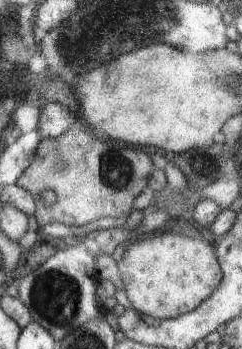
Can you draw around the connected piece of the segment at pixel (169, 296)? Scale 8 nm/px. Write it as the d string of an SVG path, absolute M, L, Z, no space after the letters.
M162 231L159 235L139 237L127 243L126 251L116 262L116 269L128 303L138 313L146 314L155 319L173 318L196 309L218 287L221 271L215 256L213 241L192 239L178 233Z

